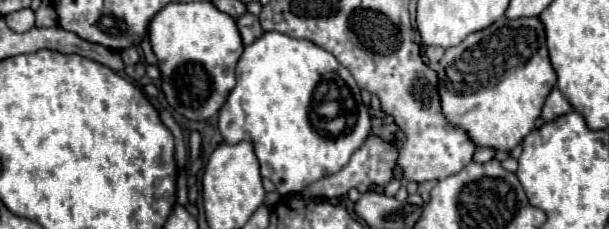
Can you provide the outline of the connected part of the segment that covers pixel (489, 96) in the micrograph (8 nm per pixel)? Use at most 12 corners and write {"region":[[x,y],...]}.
{"region":[[539,17],[437,63],[445,117],[511,151],[557,83]]}

